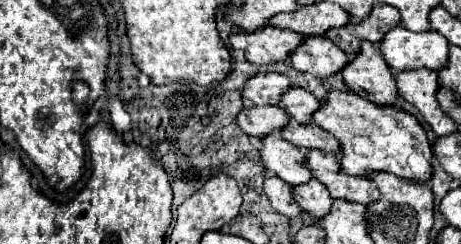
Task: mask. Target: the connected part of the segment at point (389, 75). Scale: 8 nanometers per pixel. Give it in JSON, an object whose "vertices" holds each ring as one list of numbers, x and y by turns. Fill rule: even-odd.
{"vertices":[[362,41,358,55,342,69,344,83,356,95,364,95,368,101,374,101,382,107,396,105,398,89,394,81,394,73,384,63,378,45]]}

